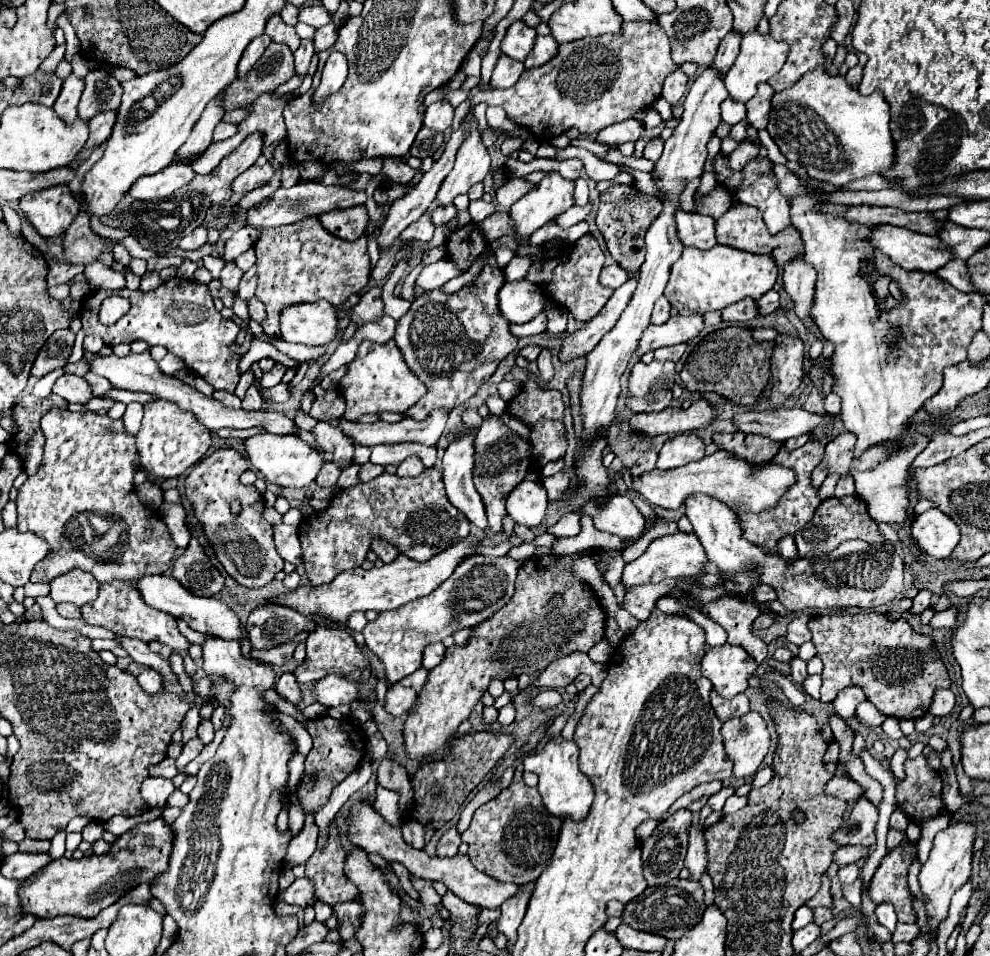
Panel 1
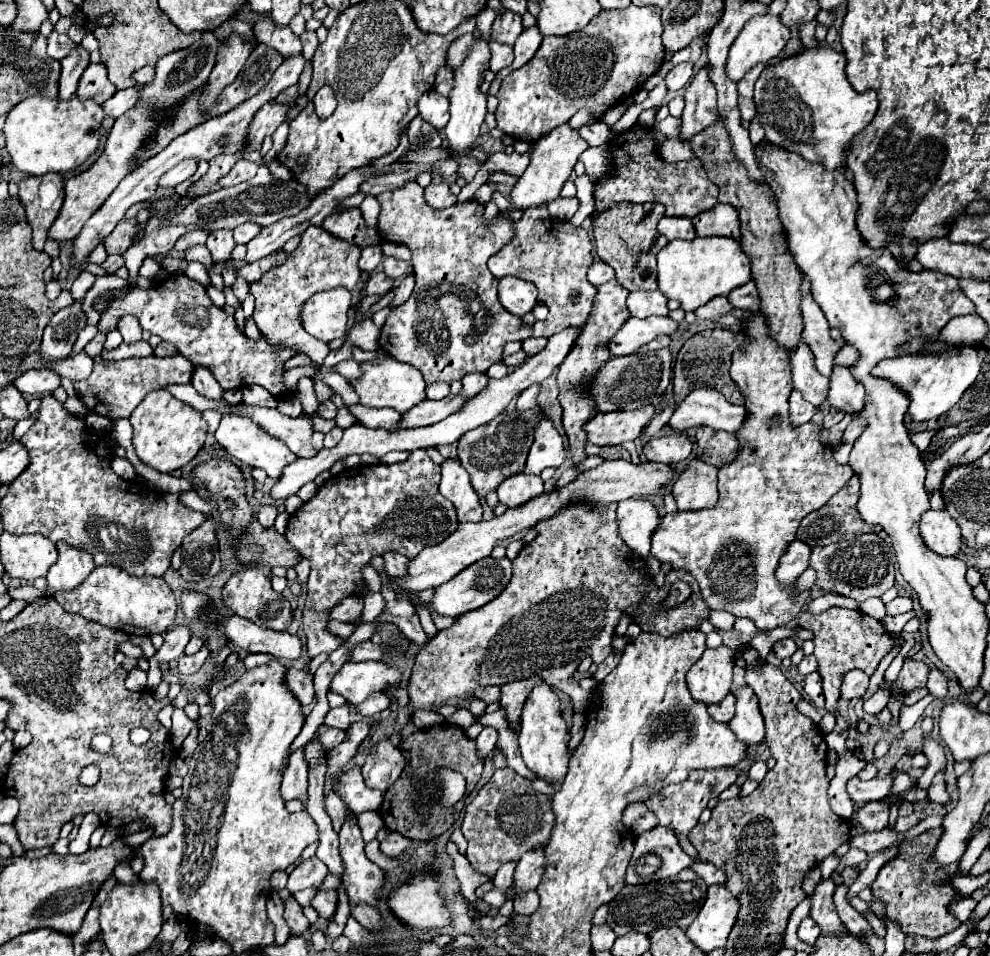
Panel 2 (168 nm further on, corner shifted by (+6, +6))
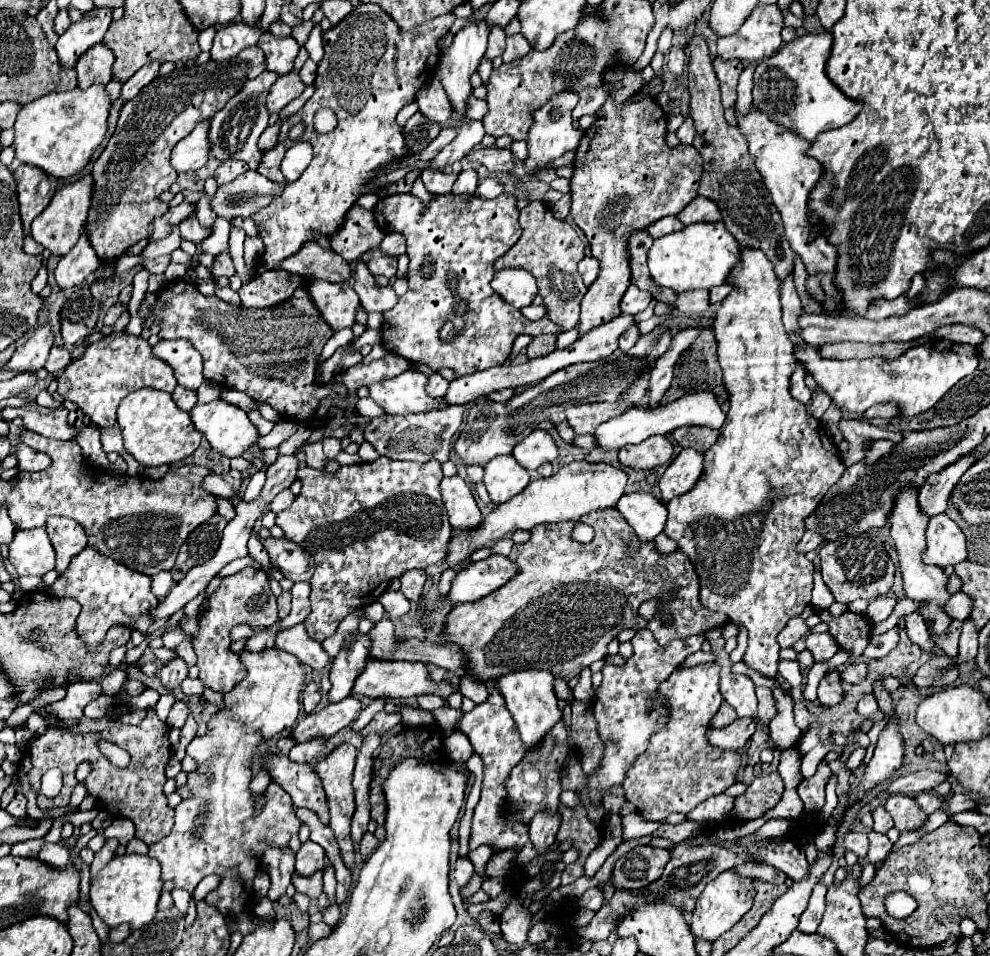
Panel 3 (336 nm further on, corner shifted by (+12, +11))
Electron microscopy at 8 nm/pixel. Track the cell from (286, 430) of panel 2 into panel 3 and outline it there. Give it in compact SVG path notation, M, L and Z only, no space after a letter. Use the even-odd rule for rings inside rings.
M322 441L312 443L312 445L306 445L306 443L304 443L300 449L302 449L302 451L306 451L308 467L318 469L318 471L324 471L324 467L326 467L326 463L328 463L328 457L326 457L326 455L324 455L324 451L322 451Z

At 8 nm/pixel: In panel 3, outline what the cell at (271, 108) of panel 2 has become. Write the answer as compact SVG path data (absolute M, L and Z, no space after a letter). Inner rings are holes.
M290 71L282 77L276 79L276 83L270 89L266 107L270 113L278 113L282 107L286 107L292 99L296 99L302 91L306 89L306 85L300 81L298 71Z

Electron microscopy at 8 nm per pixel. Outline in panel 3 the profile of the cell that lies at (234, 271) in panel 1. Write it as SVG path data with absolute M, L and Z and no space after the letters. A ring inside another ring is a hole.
M202 195L196 205L198 205L198 209L196 209L196 219L198 219L204 227L212 227L212 225L214 225L214 219L216 219L216 213L210 209L210 197L208 197L208 195Z

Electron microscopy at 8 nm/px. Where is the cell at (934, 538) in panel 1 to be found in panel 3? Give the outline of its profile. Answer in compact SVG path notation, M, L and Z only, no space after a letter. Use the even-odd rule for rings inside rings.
M936 515L930 517L926 529L926 549L922 551L926 565L958 565L966 559L966 537L962 529L948 517Z

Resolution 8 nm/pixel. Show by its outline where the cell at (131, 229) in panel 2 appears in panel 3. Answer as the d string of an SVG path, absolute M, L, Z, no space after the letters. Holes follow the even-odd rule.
M254 45L242 49L242 53L230 61L216 63L210 59L204 65L160 75L146 85L138 97L122 105L118 127L92 169L94 191L86 233L98 259L120 259L140 239L150 237L150 221L168 209L168 205L160 201L160 195L178 179L178 173L174 173L170 165L174 145L184 139L200 119L214 117L248 79L258 77L262 71L264 53Z

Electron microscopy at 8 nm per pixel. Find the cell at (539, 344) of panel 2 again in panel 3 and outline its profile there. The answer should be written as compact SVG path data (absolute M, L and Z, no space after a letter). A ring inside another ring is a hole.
M542 335L534 337L532 343L528 345L528 357L544 357L546 353L552 353L556 349L556 335Z

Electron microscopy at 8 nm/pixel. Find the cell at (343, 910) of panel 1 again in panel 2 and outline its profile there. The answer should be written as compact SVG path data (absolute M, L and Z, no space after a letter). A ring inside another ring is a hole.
M320 890L316 894L316 898L312 900L312 906L316 908L316 912L322 918L332 920L332 914L336 914L336 902L338 902L338 892L336 890Z

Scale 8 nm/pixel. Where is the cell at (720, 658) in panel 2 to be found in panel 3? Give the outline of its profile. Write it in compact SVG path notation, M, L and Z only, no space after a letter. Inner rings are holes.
M704 663L690 669L676 669L658 689L658 699L668 705L668 723L662 727L662 731L650 735L650 745L642 757L634 761L634 765L626 771L624 777L624 793L626 801L634 803L638 813L648 821L662 821L670 813L688 813L708 797L724 793L732 783L736 783L736 773L740 767L740 755L738 751L722 751L708 743L708 729L712 717L718 713L722 705L722 695L718 689L718 677L720 677L720 665L718 663Z

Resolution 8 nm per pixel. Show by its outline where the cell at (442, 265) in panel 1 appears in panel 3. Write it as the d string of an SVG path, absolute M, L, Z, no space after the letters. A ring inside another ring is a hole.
M358 263L354 269L354 291L360 295L360 303L368 313L384 313L392 305L396 305L398 297L391 285L379 287L374 283L374 277L370 275L366 263Z

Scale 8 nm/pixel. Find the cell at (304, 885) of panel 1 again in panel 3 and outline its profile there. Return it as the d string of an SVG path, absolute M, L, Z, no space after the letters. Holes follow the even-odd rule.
M308 839L296 853L296 873L300 873L302 877L310 877L314 871L322 869L324 857L324 849Z

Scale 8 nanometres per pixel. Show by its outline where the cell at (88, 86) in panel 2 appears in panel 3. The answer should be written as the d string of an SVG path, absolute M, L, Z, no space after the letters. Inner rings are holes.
M104 41L90 47L86 53L80 55L80 59L76 63L78 87L86 89L92 83L108 83L112 63L114 63L114 53L108 45L104 45Z

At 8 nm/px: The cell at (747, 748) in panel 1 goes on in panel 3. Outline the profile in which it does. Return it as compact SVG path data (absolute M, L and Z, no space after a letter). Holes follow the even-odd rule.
M722 675L720 693L728 705L732 705L738 717L756 717L756 693L754 683L746 675Z

